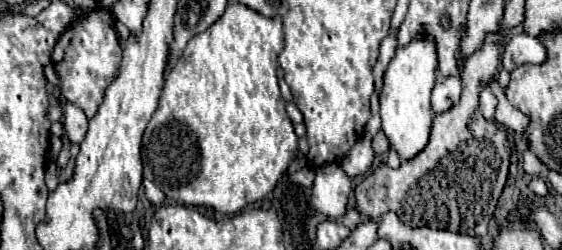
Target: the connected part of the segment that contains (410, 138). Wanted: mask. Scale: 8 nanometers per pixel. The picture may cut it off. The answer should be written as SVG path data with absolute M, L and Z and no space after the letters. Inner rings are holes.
M428 35L416 37L408 45L398 47L396 55L392 57L384 73L384 89L380 93L382 131L386 133L390 145L402 155L404 161L418 155L428 143L434 119L434 111L430 107L430 93L436 81L438 81L436 43Z

